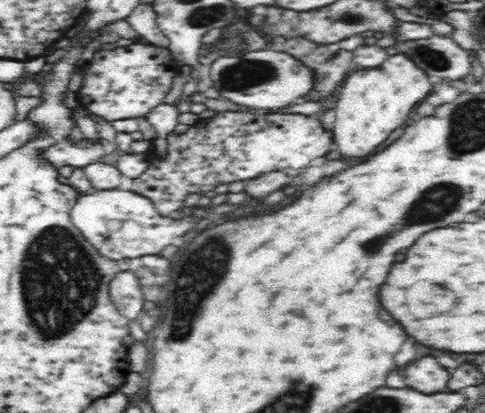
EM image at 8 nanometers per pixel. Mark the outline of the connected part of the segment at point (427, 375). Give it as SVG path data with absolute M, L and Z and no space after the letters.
M424 356L416 362L412 362L404 370L406 384L422 394L442 392L446 388L448 378L450 378L450 374L444 368L440 368L440 364L436 364L436 360L430 356Z

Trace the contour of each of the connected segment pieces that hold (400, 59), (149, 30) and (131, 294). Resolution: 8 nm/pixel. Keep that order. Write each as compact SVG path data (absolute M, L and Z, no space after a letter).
M402 52L388 55L382 64L374 68L352 69L347 76L336 100L333 138L338 150L352 158L374 152L374 148L380 146L392 130L408 120L410 108L420 104L434 87L424 69Z
M140 3L126 17L126 20L140 37L144 37L146 42L158 47L168 46L168 37L158 28L156 13L150 3Z
M118 272L109 284L110 300L126 320L140 320L145 298L138 284L138 277L132 272Z

